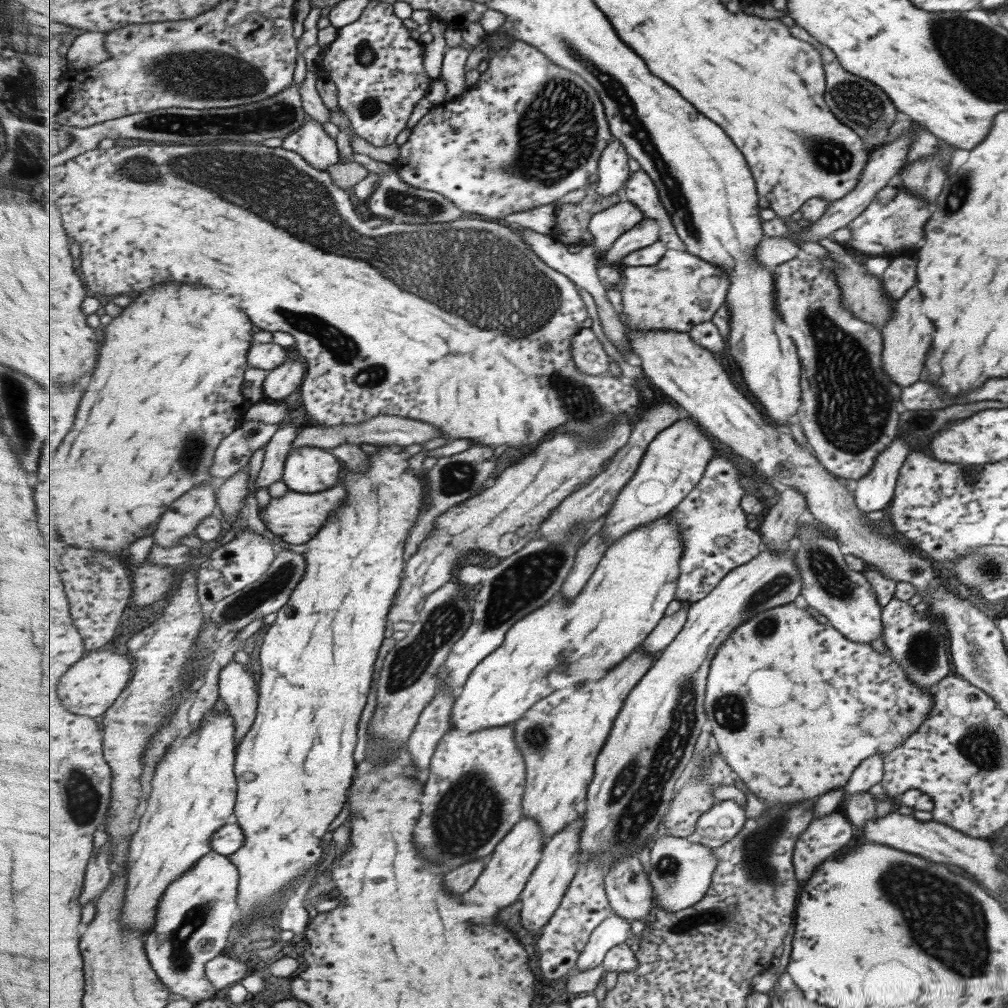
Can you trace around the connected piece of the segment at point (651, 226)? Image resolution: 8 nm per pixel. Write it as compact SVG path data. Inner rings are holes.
M644 218L639 225L634 226L631 230L628 230L622 237L619 237L615 244L606 251L605 261L610 266L621 264L626 257L629 257L631 252L635 250L644 249L652 244L655 244L661 238L661 226L657 224L659 220L653 220L653 218Z

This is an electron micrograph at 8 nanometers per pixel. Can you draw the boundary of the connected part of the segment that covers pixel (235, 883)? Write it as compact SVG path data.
M211 851L189 873L183 874L167 889L162 902L159 902L157 925L151 933L145 935L146 953L161 981L171 992L179 993L195 1004L217 1000L218 990L207 977L206 966L211 959L228 952L229 946L226 944L235 935L235 924L241 918L241 913L238 912L239 881L239 867L235 866L234 861L227 855Z

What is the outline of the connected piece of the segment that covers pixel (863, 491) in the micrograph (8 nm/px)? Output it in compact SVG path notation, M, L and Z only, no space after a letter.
M900 437L891 440L889 446L879 452L870 472L855 481L852 493L859 510L866 513L887 508L893 498L899 469L909 452L908 443Z

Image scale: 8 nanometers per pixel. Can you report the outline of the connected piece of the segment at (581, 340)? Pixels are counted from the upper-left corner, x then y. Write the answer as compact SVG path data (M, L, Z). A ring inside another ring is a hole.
M591 328L582 329L575 335L573 347L574 361L579 369L592 375L608 373L611 359Z

